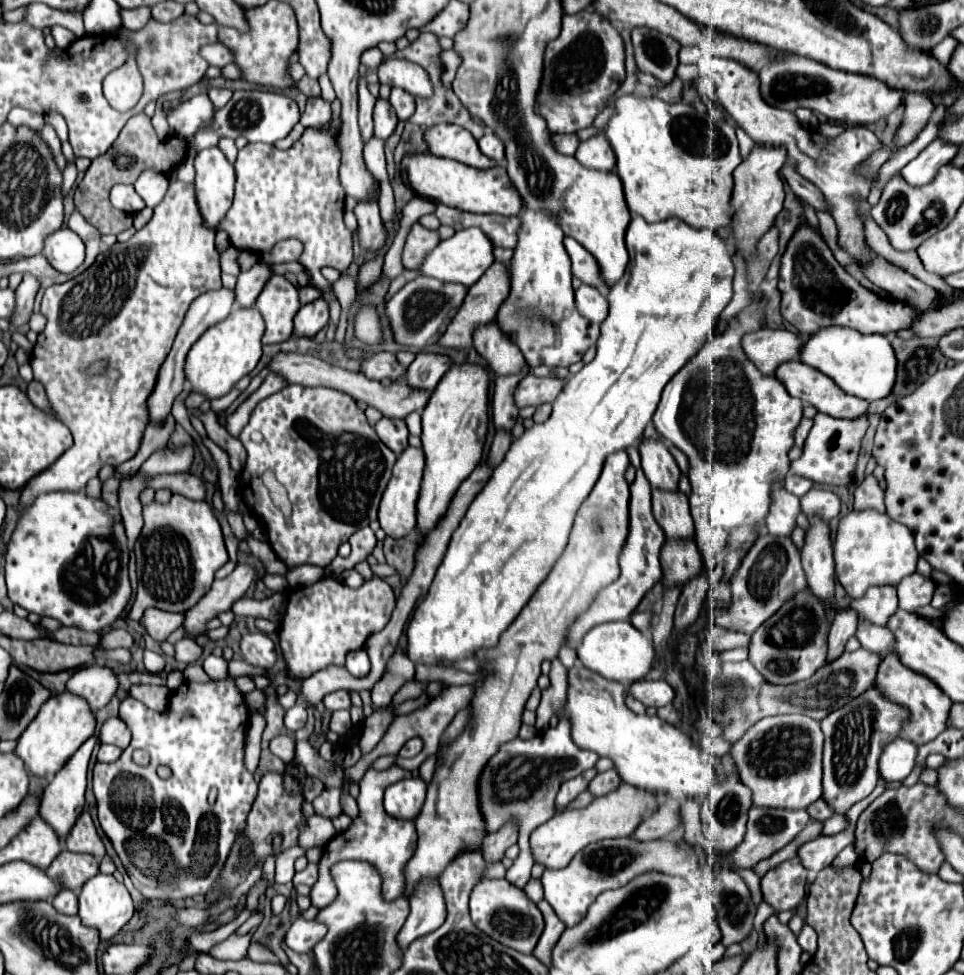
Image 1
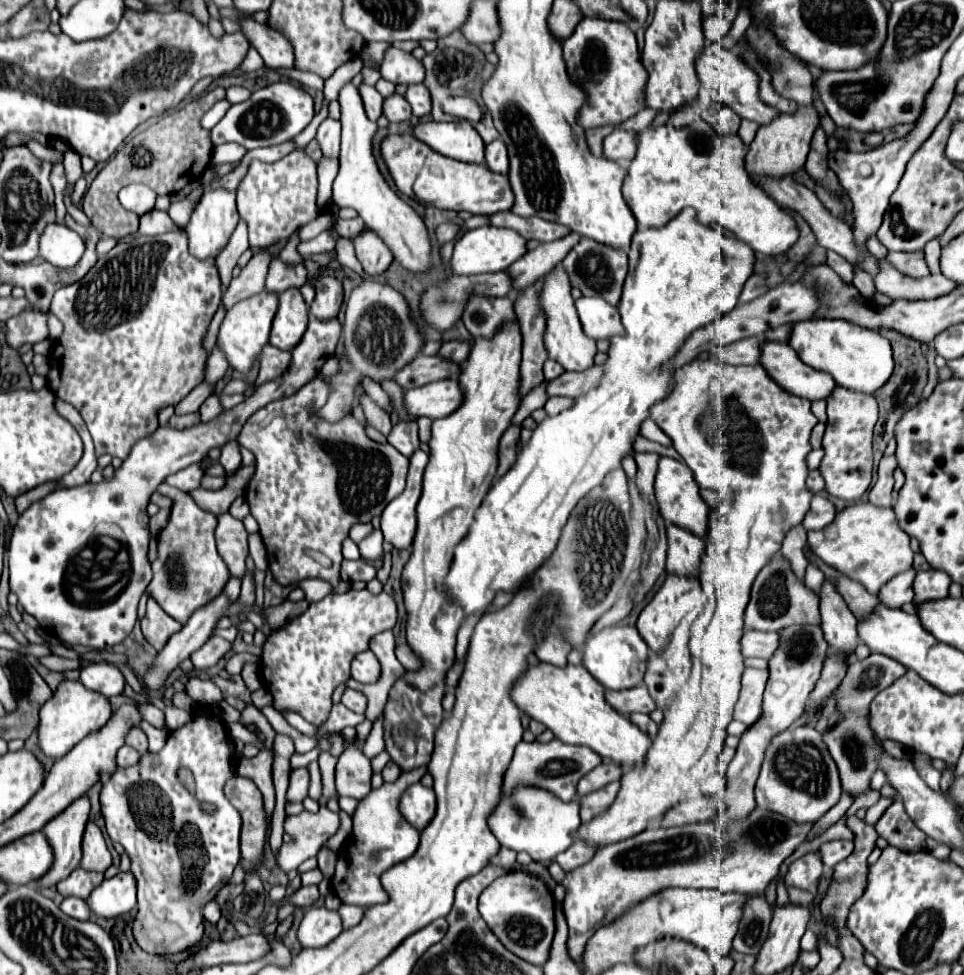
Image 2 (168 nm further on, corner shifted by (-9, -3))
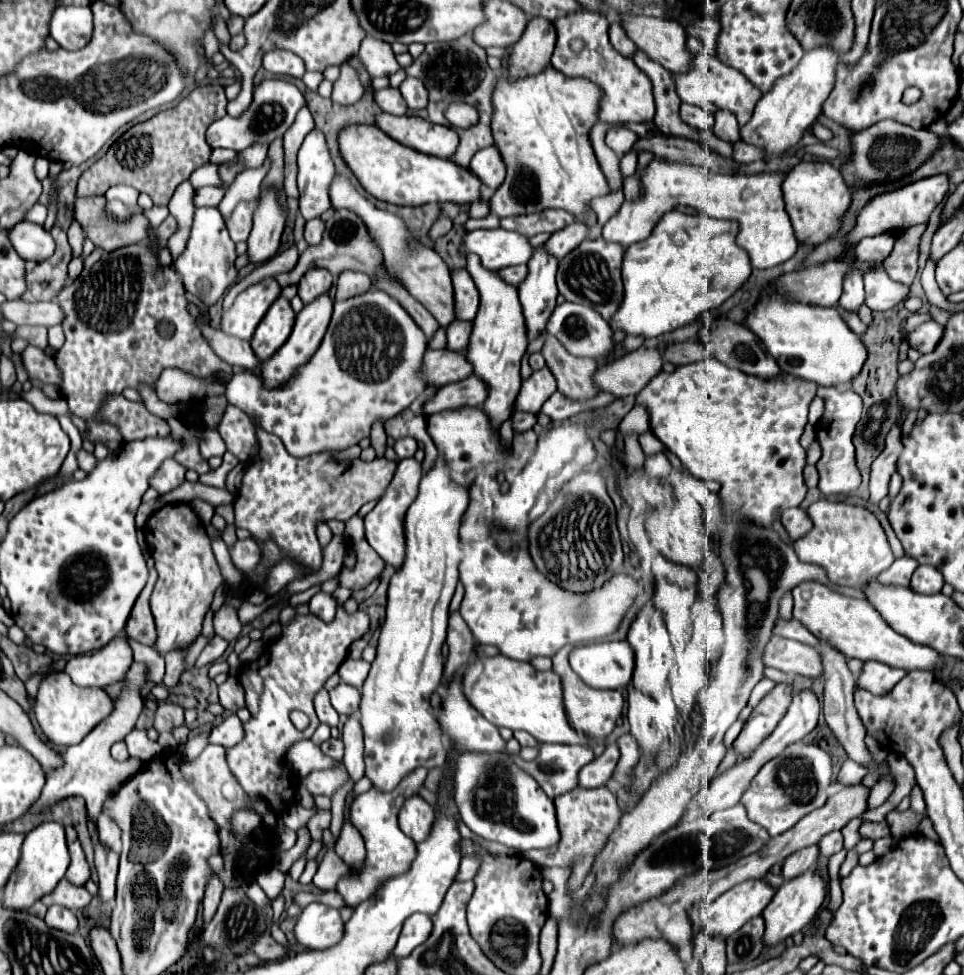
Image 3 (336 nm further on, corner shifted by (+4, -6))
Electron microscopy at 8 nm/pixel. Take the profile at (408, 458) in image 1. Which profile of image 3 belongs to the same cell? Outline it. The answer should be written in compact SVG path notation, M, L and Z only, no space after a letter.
M405 458L397 464L397 472L391 480L391 484L387 486L385 494L381 496L379 504L365 516L365 538L371 544L371 548L387 562L391 564L395 570L399 568L399 564L403 564L403 556L405 556L405 532L403 532L403 516L409 508L409 504L415 500L417 490L419 490L419 480L421 480L423 472L421 472L421 464L415 458Z

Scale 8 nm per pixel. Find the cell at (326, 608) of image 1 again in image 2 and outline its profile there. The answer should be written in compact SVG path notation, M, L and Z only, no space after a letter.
M368 589L362 591L348 591L342 595L328 595L322 601L310 603L304 613L300 613L296 619L280 627L278 631L272 631L272 635L264 643L264 655L262 655L262 681L268 687L268 691L274 697L274 707L278 711L292 709L300 713L306 721L312 725L322 725L332 709L332 691L350 679L350 663L352 657L360 651L368 649L368 643L372 635L378 635L386 629L392 629L398 621L398 607L392 595L378 593L372 595Z

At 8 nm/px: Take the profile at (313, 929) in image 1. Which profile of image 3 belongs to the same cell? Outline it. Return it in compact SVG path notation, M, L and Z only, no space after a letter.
M311 902L297 920L295 938L313 950L329 948L343 938L343 920L339 910L321 902Z

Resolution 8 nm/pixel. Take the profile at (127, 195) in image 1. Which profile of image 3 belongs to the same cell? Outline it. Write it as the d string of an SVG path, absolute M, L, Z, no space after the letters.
M113 186L113 188L109 188L107 190L107 200L121 200L121 202L125 202L129 208L133 208L135 212L139 212L139 208L137 208L137 196L139 196L139 192L135 190L135 188L131 188L131 186Z

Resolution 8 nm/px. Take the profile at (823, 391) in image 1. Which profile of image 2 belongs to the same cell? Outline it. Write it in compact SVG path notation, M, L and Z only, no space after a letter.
M766 341L762 353L762 367L782 389L808 401L828 399L832 395L836 385L832 377L804 365L800 357L796 357L796 351L790 349L790 345Z

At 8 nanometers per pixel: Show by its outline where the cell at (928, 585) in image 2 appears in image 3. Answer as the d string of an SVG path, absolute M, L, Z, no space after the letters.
M919 566L911 578L911 588L919 594L937 594L941 592L943 584L945 584L943 576L939 574L937 568L931 566Z

